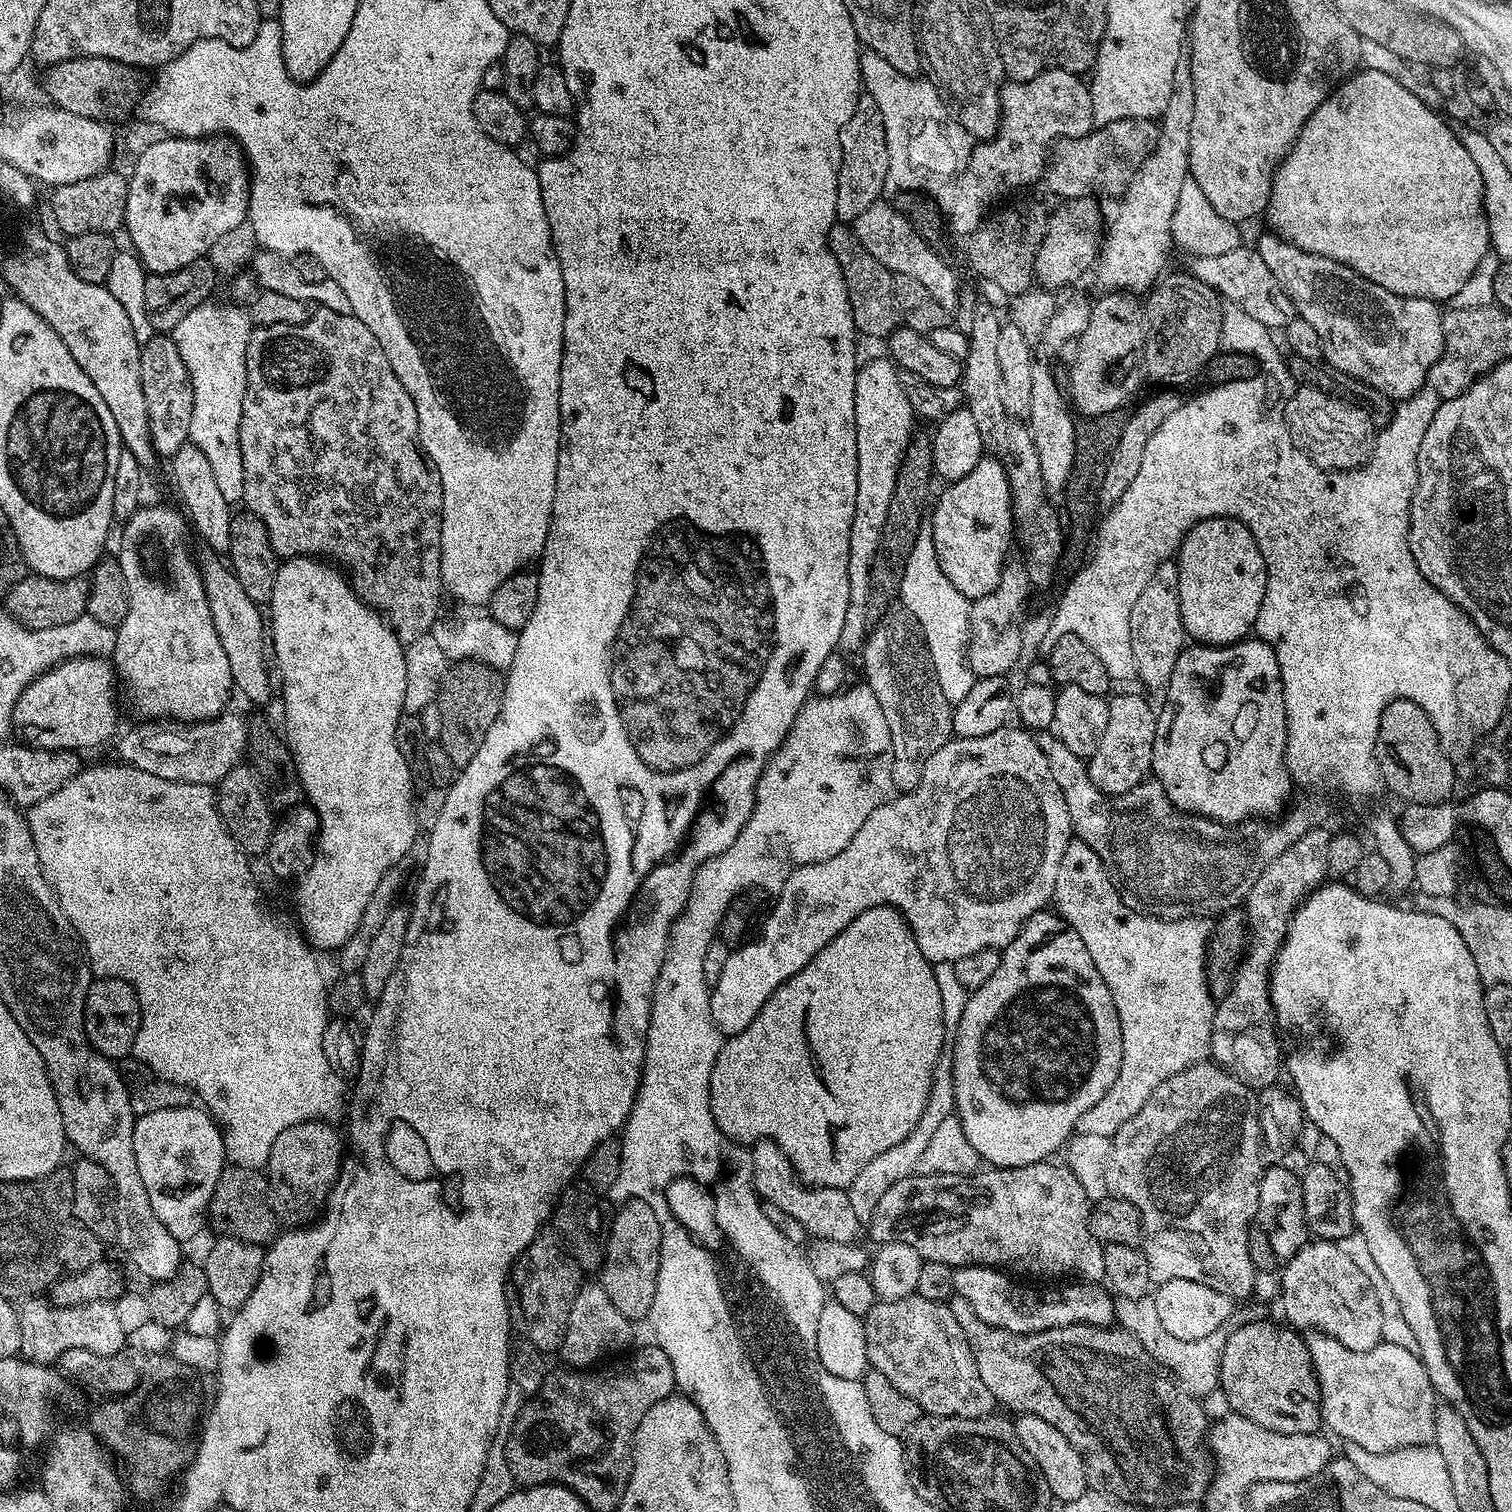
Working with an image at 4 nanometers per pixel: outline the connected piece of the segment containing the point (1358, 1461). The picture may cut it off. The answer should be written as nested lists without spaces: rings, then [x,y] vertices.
[[[1343,1441],[1343,1459],[1354,1462],[1358,1471],[1370,1482],[1374,1482],[1386,1494],[1394,1494],[1398,1498],[1410,1498],[1410,1502],[1424,1500],[1424,1492],[1448,1492],[1450,1474],[1446,1471],[1446,1461],[1432,1444],[1395,1448],[1393,1452],[1371,1452],[1362,1450],[1358,1442]]]

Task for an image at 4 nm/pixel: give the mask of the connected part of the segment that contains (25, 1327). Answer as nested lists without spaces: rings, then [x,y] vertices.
[[[25,1299],[19,1305],[20,1343],[19,1355],[34,1364],[51,1365],[52,1360],[67,1357],[70,1350],[92,1352],[95,1356],[113,1356],[126,1347],[126,1325],[116,1313],[115,1303],[99,1300],[52,1311],[46,1301]]]

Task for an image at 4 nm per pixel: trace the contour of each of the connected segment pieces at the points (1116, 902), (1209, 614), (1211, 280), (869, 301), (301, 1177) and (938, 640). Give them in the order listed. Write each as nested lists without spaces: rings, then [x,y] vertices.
[[[1075,838],[1069,840],[1058,866],[1052,900],[1055,911],[1073,928],[1078,938],[1082,938],[1090,958],[1094,958],[1094,966],[1098,966],[1098,974],[1102,974],[1102,982],[1106,982],[1110,998],[1114,998],[1114,1006],[1118,1010],[1118,1022],[1122,1030],[1122,1066],[1118,1070],[1118,1078],[1114,1078],[1114,1086],[1098,1096],[1094,1106],[1090,1106],[1090,1110],[1086,1110],[1086,1114],[1082,1114],[1076,1123],[1076,1132],[1112,1137],[1115,1132],[1122,1130],[1126,1122],[1130,1122],[1130,1118],[1134,1118],[1134,1114],[1138,1114],[1138,1110],[1142,1110],[1159,1084],[1197,1063],[1209,1051],[1213,1035],[1206,977],[1210,924],[1207,919],[1199,924],[1187,923],[1182,919],[1164,925],[1130,915],[1125,904],[1120,901],[1116,885],[1108,884],[1103,867],[1103,862],[1098,854],[1094,854],[1094,850],[1090,850],[1090,846]]]
[[[1211,516],[1198,522],[1184,536],[1175,553],[1178,570],[1178,598],[1182,610],[1185,633],[1201,644],[1237,644],[1255,629],[1258,610],[1262,610],[1262,598],[1266,598],[1266,562],[1254,534],[1242,522],[1229,516]]]
[[[1241,246],[1217,256],[1194,256],[1187,261],[1187,271],[1206,286],[1220,293],[1228,304],[1237,304],[1250,318],[1262,322],[1262,326],[1273,330],[1283,330],[1296,316],[1296,308],[1291,298],[1284,293],[1278,278],[1266,267],[1266,262],[1256,253],[1255,247]]]
[[[837,222],[832,225],[828,232],[828,242],[835,249],[840,263],[844,265],[844,272],[847,272],[849,288],[852,288],[850,295],[850,310],[854,318],[854,326],[857,333],[868,336],[881,336],[887,338],[901,327],[902,317],[900,308],[896,304],[894,294],[894,273],[882,262],[878,262],[858,242],[855,231],[847,223]]]
[[[307,1120],[282,1130],[282,1134],[274,1138],[266,1165],[266,1179],[268,1203],[281,1225],[307,1225],[323,1209],[328,1193],[340,1177],[342,1136],[332,1128],[335,1127],[323,1120]]]
[[[925,518],[920,523],[920,529],[914,538],[914,550],[910,550],[910,558],[906,558],[906,574],[902,574],[899,599],[903,607],[908,608],[914,618],[918,618],[924,640],[928,643],[928,651],[932,653],[938,686],[942,686],[946,702],[955,706],[962,702],[962,698],[966,698],[966,694],[970,694],[970,686],[974,686],[978,679],[968,665],[968,627],[972,605],[954,587],[954,582],[950,582],[946,574],[942,574],[942,566],[938,566],[931,519]]]

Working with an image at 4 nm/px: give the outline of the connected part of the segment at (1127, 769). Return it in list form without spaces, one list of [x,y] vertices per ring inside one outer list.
[[[1116,696],[1108,700],[1110,722],[1106,722],[1106,734],[1102,734],[1102,742],[1098,742],[1098,750],[1087,757],[1086,767],[1092,785],[1102,790],[1107,796],[1117,796],[1134,786],[1141,784],[1152,771],[1152,747],[1156,737],[1157,713],[1140,696]]]

